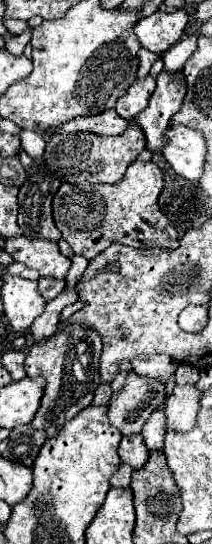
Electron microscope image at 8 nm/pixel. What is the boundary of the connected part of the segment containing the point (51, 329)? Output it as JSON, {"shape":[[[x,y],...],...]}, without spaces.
{"shape":[[[69,289],[69,291],[63,291],[59,297],[55,297],[53,301],[47,303],[43,315],[39,319],[35,319],[33,327],[29,329],[29,335],[33,339],[33,343],[41,343],[41,341],[47,341],[55,335],[57,331],[57,323],[59,323],[59,313],[63,311],[63,307],[71,305],[77,301],[77,293],[75,289]]]}

